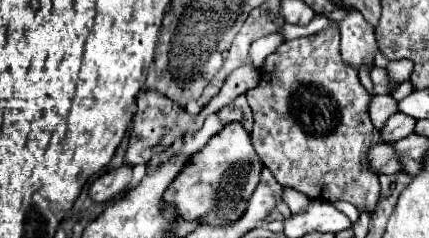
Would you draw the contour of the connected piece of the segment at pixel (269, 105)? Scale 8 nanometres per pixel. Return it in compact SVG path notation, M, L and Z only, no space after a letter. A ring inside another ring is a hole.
M333 23L305 39L281 43L279 49L267 57L259 73L261 81L247 93L247 101L255 113L251 143L263 165L271 169L283 187L291 187L309 199L323 199L329 203L347 201L371 215L379 203L379 177L369 169L367 153L379 141L379 131L367 115L371 95L359 83L357 69L351 69L339 53L337 25Z

